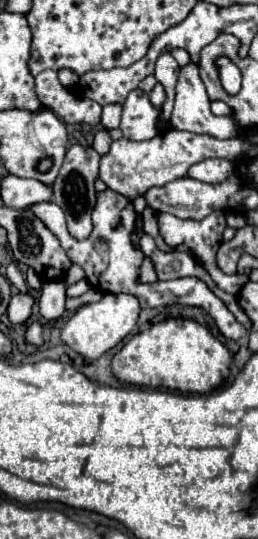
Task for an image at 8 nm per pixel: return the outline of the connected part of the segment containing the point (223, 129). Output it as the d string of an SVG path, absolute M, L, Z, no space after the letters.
M188 63L186 67L180 69L178 73L178 83L176 83L176 103L174 103L174 111L170 117L170 123L174 129L178 131L190 131L190 133L206 133L212 135L216 139L232 139L238 135L238 127L232 121L232 117L216 117L210 111L210 101L204 89L204 83L198 75L198 65L196 63Z

